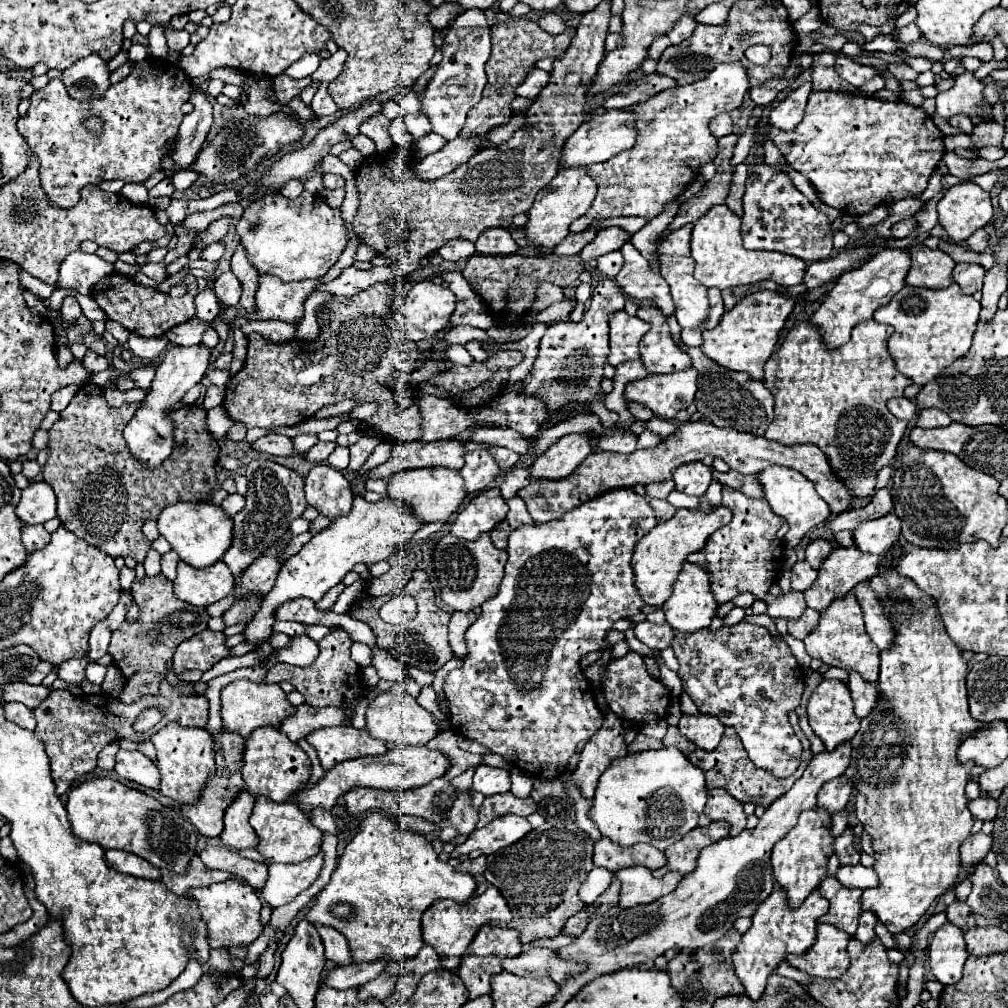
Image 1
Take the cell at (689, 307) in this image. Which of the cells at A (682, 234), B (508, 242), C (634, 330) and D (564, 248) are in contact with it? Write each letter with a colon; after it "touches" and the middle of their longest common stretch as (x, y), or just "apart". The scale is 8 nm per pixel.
A: touches (674, 254)
B: apart
C: apart
D: apart

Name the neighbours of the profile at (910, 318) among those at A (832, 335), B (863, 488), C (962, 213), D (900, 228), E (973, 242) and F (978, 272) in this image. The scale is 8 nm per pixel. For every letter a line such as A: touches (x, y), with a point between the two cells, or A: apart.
A: touches (888, 301)
B: touches (889, 352)
C: apart
D: apart
E: apart
F: touches (960, 289)

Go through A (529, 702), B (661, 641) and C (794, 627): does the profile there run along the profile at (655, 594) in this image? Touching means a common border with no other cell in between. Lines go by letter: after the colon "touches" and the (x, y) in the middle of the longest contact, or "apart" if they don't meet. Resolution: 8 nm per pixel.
A: touches (631, 563)
B: apart
C: apart

